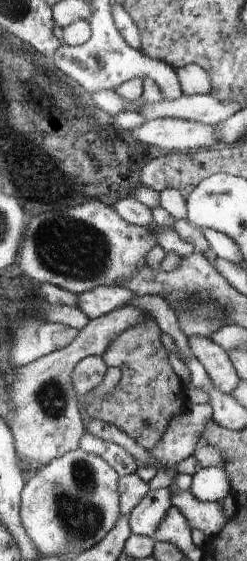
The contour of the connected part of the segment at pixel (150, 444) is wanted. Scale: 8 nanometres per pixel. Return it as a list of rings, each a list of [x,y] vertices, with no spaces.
[[[139,312],[138,322],[120,333],[101,355],[108,367],[118,367],[122,371],[120,383],[106,399],[85,405],[91,419],[115,425],[148,451],[158,445],[168,423],[186,409],[187,401],[186,389],[166,357],[160,334],[155,318]]]

